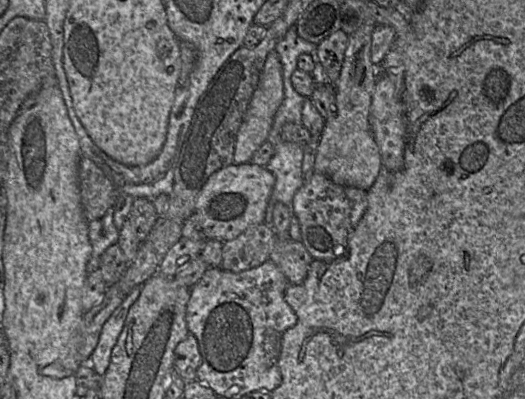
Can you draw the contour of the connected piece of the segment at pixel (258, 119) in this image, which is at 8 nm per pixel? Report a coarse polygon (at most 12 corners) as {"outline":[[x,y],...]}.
{"outline":[[279,54],[267,55],[237,132],[233,164],[250,162],[284,98]]}

